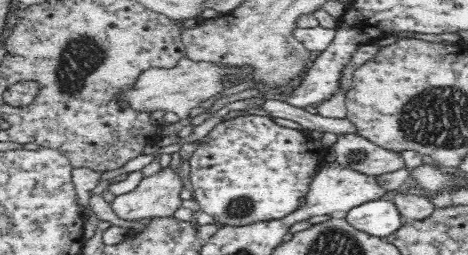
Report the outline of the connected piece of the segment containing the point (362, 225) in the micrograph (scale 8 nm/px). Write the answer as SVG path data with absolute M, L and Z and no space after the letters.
M372 200L352 208L345 218L356 230L385 239L402 225L402 217L393 202Z

